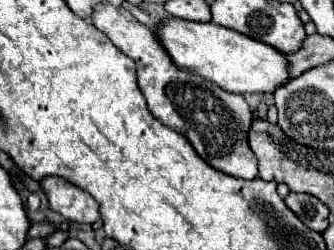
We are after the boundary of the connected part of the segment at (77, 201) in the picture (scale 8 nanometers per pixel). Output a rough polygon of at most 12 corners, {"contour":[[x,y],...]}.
{"contour":[[43,177],[53,211],[75,223],[95,223],[99,203],[61,177]]}

